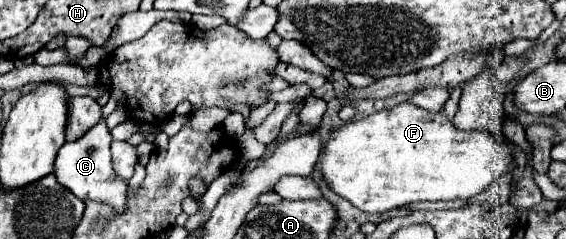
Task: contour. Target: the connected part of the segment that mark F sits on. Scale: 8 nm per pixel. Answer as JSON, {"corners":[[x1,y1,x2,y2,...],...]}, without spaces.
{"corners":[[405,101,359,121,349,121,339,129,331,129,325,145,325,157,317,163,317,167,333,193,351,201,357,209,375,215,415,201,469,199,485,191,501,173,505,173,511,161,511,149,495,137,485,135,485,131,457,131,451,119,447,119,441,111,431,113,411,101]]}

